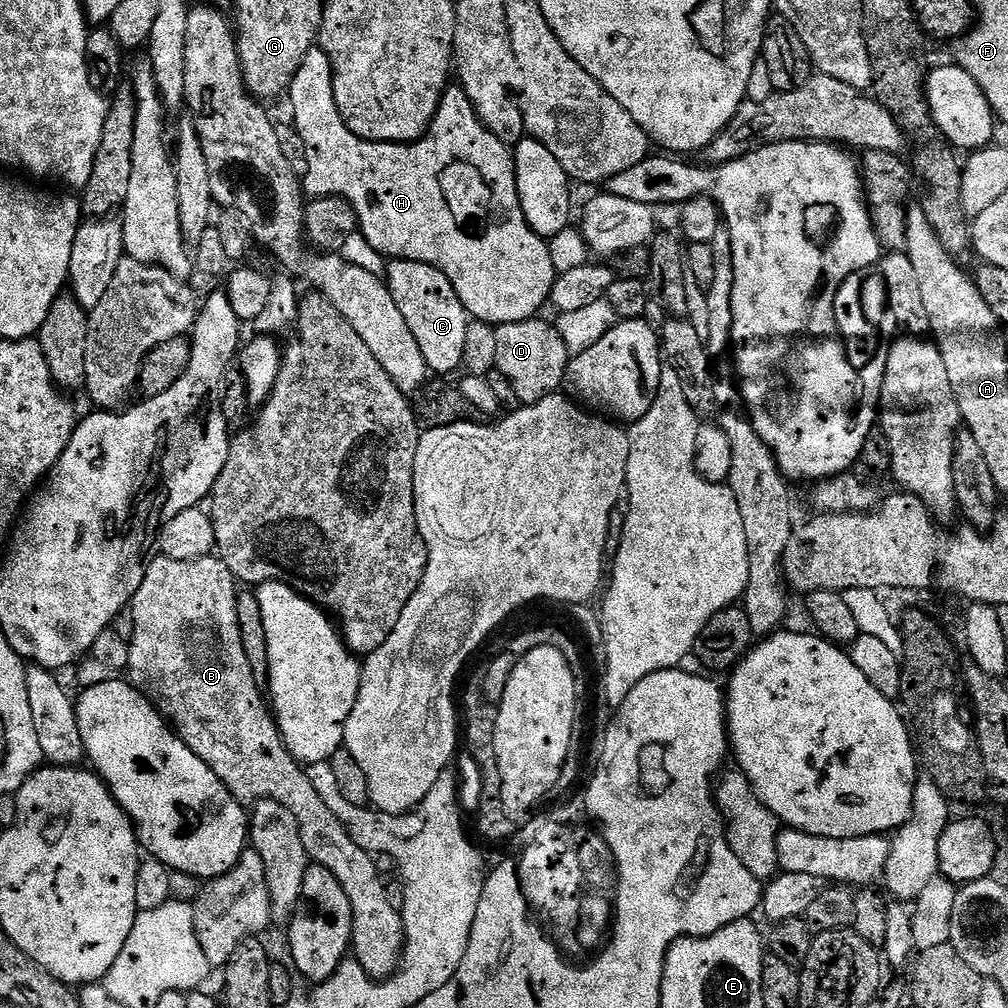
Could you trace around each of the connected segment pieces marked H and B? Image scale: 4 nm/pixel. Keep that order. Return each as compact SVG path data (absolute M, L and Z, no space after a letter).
M314 46L302 58L302 66L294 74L292 84L286 93L286 100L292 103L291 123L296 125L298 134L302 134L302 143L306 145L306 174L302 178L302 187L309 197L318 196L341 196L354 206L356 211L356 223L361 236L374 246L384 257L393 260L406 259L410 262L422 262L428 266L437 267L446 278L450 280L454 291L461 299L462 306L468 312L469 317L474 320L481 320L493 326L509 324L510 322L522 322L541 315L540 307L549 303L552 295L552 287L556 281L557 272L554 270L554 262L550 262L550 250L548 240L538 235L526 222L520 205L520 195L516 189L516 161L509 145L498 139L479 118L470 98L459 86L449 86L444 92L442 102L434 114L432 124L428 133L421 136L419 140L411 142L373 142L363 140L358 134L354 134L342 118L338 110L338 102L334 98L334 82L332 81L332 59L319 46Z
M163 554L157 555L157 557L157 560L156 557L149 559L148 569L142 578L142 586L138 586L130 605L130 611L134 614L134 638L130 642L130 662L126 669L127 679L160 711L160 715L170 722L180 740L186 742L186 746L190 746L190 750L194 750L194 754L198 754L198 758L202 758L202 762L206 762L206 766L210 766L210 770L214 770L214 774L218 774L218 778L224 783L226 790L230 790L230 794L235 800L248 806L255 805L258 800L282 802L282 806L286 806L286 810L290 810L290 814L294 814L294 818L298 818L298 830L302 834L302 846L306 846L309 861L330 870L330 874L334 874L334 878L338 878L342 890L346 890L346 898L350 898L350 910L352 911L351 955L362 966L362 970L366 970L366 974L374 980L386 980L389 976L396 975L396 969L399 968L400 960L404 957L403 915L398 910L394 910L394 906L390 906L390 898L386 898L388 884L380 877L380 868L376 865L378 863L377 857L371 852L362 850L362 846L358 846L358 842L354 842L354 838L350 838L348 828L334 814L334 810L330 810L330 806L326 806L326 802L322 802L318 790L314 790L314 782L308 777L307 771L286 750L284 739L280 737L280 729L276 727L273 713L266 703L265 693L254 682L250 662L246 662L246 650L242 650L242 630L238 630L238 610L236 609L238 591L236 577L230 574L228 567L220 561L219 555L216 554L199 556L196 560L179 560Z

